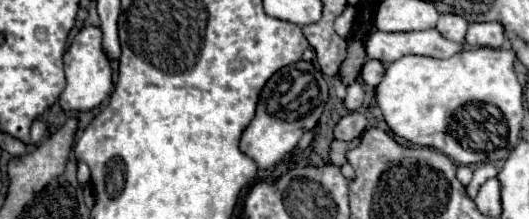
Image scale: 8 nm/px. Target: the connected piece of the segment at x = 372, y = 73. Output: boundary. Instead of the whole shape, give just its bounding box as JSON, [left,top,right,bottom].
[360,61,384,87]

